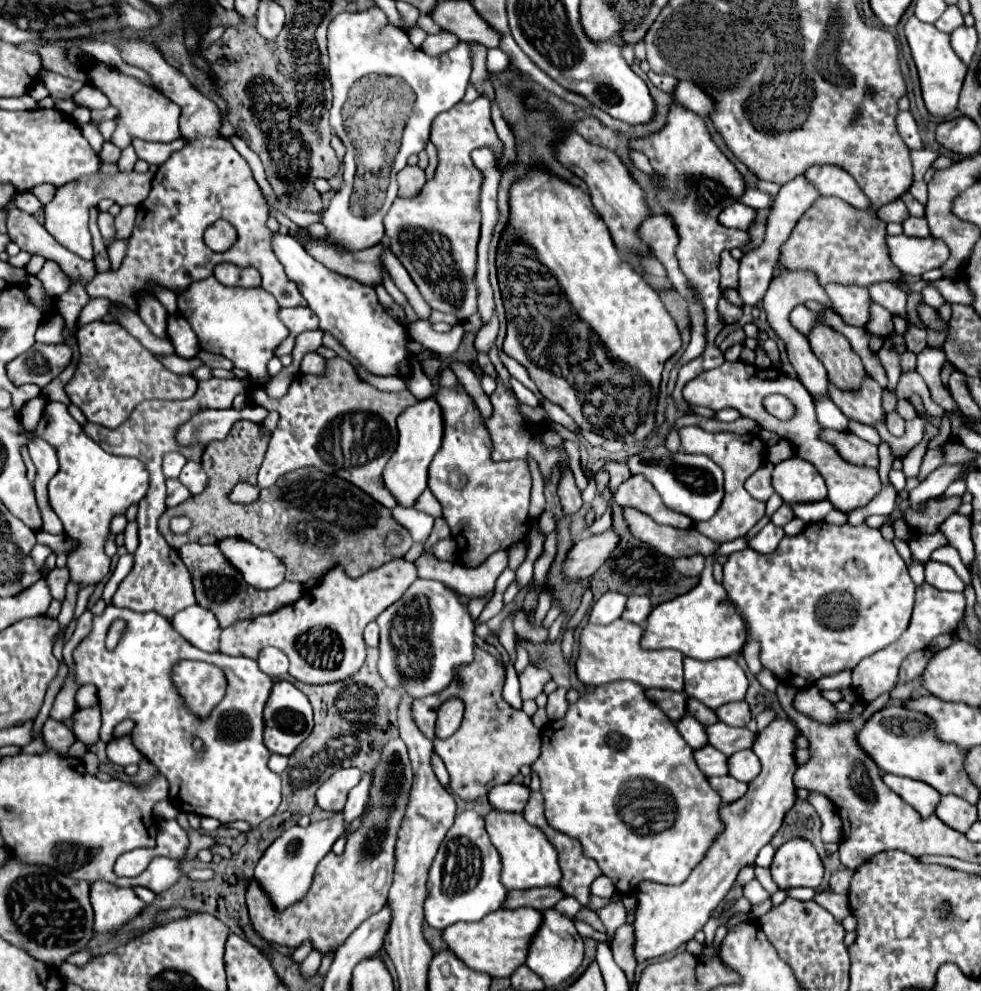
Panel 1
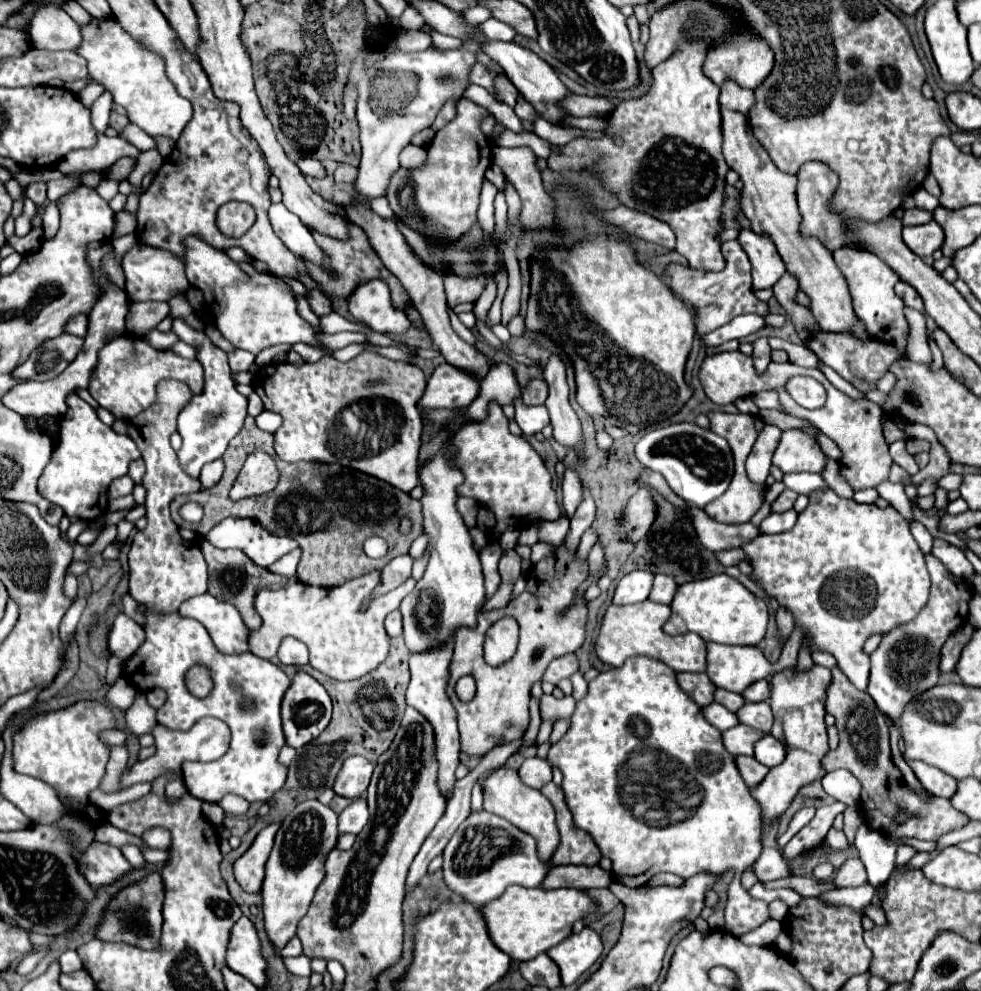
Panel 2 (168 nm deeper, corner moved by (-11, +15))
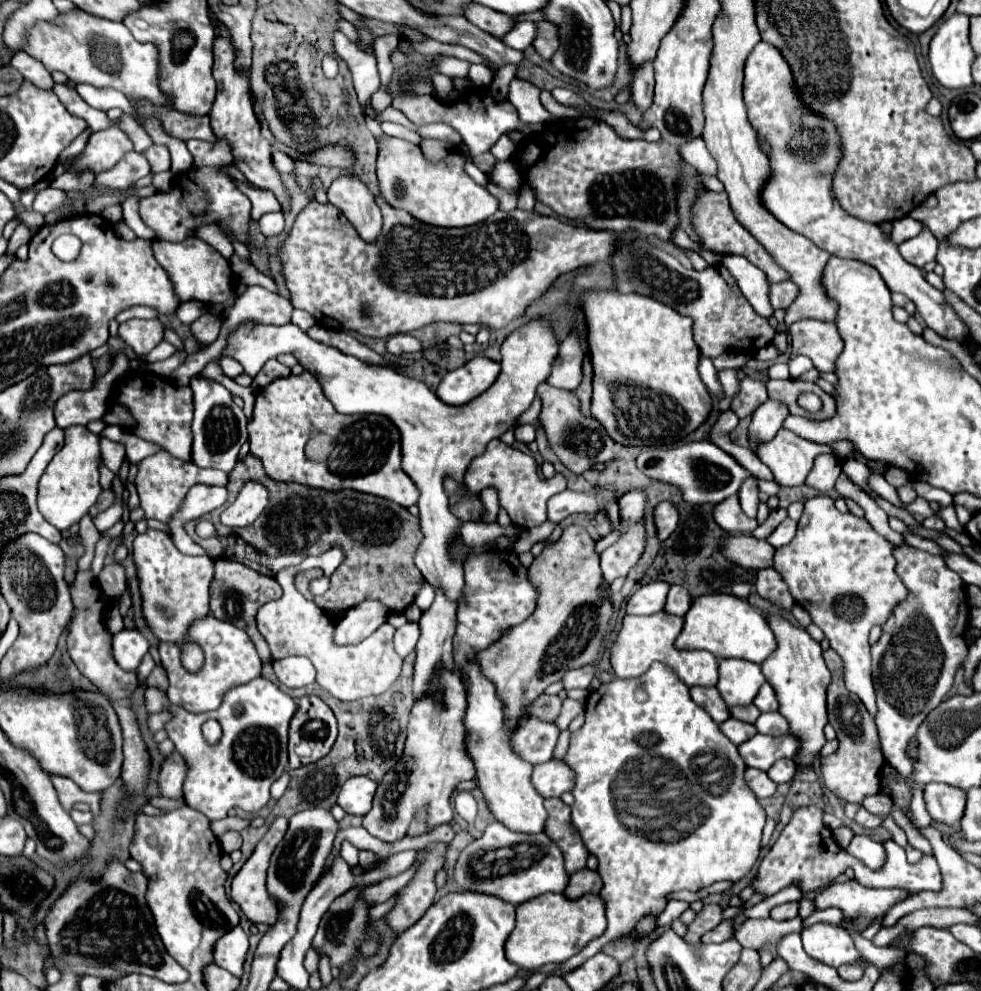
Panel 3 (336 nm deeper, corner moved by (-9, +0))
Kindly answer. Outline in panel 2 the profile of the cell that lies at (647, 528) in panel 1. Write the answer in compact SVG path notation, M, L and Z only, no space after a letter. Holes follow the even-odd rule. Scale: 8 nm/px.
M691 508L691 520L697 530L697 536L701 544L713 552L741 548L747 544L747 540L753 540L753 536L759 536L759 528L751 522L745 524L723 524L707 516L703 508Z

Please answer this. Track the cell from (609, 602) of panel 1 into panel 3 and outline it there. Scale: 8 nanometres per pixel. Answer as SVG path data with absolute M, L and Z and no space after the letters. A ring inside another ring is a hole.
M649 583L643 585L627 599L627 615L653 615L663 609L665 595L669 591L667 583Z

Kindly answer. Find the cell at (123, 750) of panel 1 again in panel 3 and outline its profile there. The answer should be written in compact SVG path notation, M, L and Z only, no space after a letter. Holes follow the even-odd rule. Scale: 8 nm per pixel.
M161 711L161 713L155 713L155 715L149 715L147 717L147 725L149 725L149 731L151 733L157 733L159 729L163 729L163 725L169 721L169 711Z

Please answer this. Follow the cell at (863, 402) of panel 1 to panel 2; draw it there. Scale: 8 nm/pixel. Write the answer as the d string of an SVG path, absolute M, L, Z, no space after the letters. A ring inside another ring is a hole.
M817 330L807 342L807 348L811 348L821 362L825 362L827 366L831 366L839 376L843 376L845 380L849 380L857 390L867 392L875 388L875 382L889 370L891 362L897 358L897 350L891 348L885 342L879 340L859 340L859 336L851 334L851 332L825 332L825 330Z

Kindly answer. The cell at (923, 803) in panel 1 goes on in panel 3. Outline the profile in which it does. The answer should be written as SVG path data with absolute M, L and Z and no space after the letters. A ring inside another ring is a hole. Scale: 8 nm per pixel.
M927 783L923 787L923 797L929 815L945 825L957 825L965 811L965 791L943 785L943 783Z

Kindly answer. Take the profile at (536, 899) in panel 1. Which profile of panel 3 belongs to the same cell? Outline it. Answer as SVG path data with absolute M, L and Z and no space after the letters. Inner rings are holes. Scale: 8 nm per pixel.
M585 869L585 871L577 871L569 877L569 883L567 883L563 895L567 895L567 899L579 899L587 893L597 895L601 891L601 887L603 887L603 881L601 881L599 873Z

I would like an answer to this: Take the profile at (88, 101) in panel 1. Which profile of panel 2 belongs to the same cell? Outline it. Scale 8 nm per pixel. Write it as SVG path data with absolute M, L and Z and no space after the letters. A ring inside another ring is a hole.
M97 82L89 84L85 90L79 92L79 100L81 100L81 104L83 104L85 108L91 108L103 90L105 90L105 88L103 88L101 84L97 84Z

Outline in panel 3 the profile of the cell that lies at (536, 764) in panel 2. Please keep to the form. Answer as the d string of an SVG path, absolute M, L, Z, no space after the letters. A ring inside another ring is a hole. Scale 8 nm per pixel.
M547 761L533 767L531 783L541 797L561 797L561 793L571 791L573 773L565 765L565 761Z

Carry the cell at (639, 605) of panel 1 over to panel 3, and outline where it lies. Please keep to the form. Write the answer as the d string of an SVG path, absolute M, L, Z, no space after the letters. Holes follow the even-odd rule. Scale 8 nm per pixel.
M671 587L669 593L667 593L663 611L669 613L669 615L683 617L683 615L687 613L689 605L691 605L691 597L689 597L689 593L685 591L685 587Z

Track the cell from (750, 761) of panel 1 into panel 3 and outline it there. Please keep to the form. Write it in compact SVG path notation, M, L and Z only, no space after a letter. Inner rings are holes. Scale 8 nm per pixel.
M779 759L769 767L767 775L775 783L789 783L793 779L795 771L797 771L797 765L793 763L793 759Z

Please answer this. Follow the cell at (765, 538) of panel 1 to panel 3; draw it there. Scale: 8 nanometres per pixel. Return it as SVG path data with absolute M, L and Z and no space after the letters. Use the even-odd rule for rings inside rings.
M787 517L787 519L767 537L767 543L773 545L773 547L783 547L783 545L791 543L791 539L795 537L795 531L797 531L797 523Z

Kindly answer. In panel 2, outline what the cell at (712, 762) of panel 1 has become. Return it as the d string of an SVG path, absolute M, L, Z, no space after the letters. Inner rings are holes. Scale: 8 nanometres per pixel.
M737 724L735 728L729 728L729 730L723 732L723 744L735 756L739 756L739 754L753 756L755 742L761 740L763 736L767 736L767 732L757 732L753 728Z

